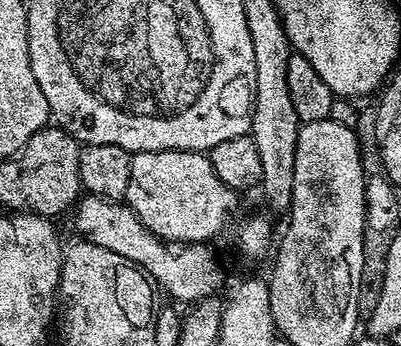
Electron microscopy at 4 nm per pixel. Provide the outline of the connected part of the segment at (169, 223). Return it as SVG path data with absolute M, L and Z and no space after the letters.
M159 150L134 152L132 157L131 182L127 182L124 203L128 204L139 222L143 222L148 232L154 232L160 240L174 244L203 244L212 241L212 236L224 230L229 220L229 211L237 204L238 193L217 177L206 153Z

